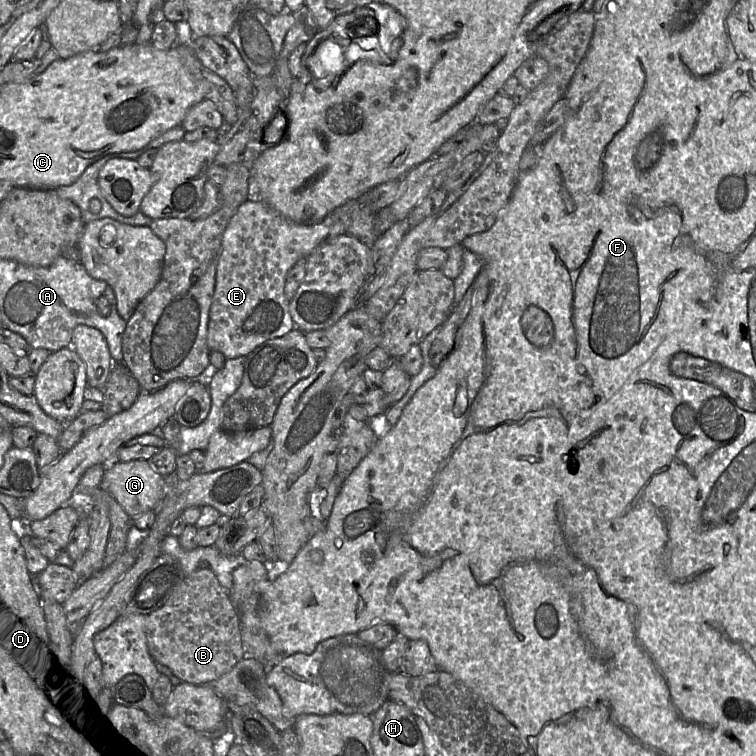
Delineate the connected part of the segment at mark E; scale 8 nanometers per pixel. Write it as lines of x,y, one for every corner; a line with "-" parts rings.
250,197
243,202
237,209
236,213
232,216
229,223
227,224
225,231
222,236
222,248
220,257
216,269
215,289
212,299
212,304
209,311
208,329
207,329
207,345
210,351
221,352
226,359
232,359
239,356
247,356
255,348
263,344
264,342
281,337
288,333
290,330
295,328
294,322
291,318
289,311
290,300
284,293
284,285
288,271
294,266
294,264
302,259
308,257
320,244
324,241
333,238
338,235
346,233
346,226
339,218
335,215
327,215
323,220
314,224
303,224
294,222
277,210
266,204
265,202

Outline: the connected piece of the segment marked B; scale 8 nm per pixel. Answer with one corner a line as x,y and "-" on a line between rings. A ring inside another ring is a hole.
211,568
187,575
168,601
147,615
145,632
155,662
166,666
182,682
207,685
243,659
238,612

